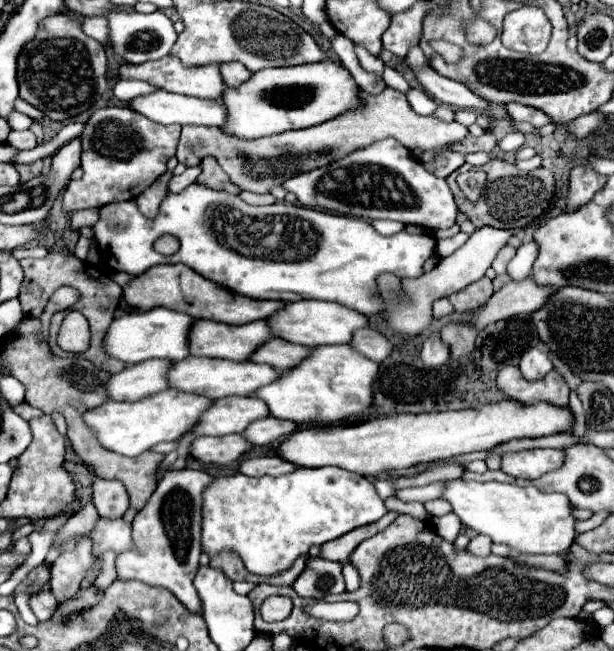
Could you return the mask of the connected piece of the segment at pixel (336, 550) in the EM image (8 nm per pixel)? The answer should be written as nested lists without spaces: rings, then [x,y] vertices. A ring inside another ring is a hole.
[[[387,512],[381,520],[373,522],[373,524],[365,524],[353,532],[347,532],[345,536],[339,536],[337,540],[331,540],[329,544],[323,544],[321,546],[321,558],[327,558],[327,560],[337,560],[341,564],[349,562],[349,556],[353,552],[353,548],[357,548],[357,544],[361,544],[363,540],[375,536],[377,532],[385,530],[399,514],[397,512]]]

